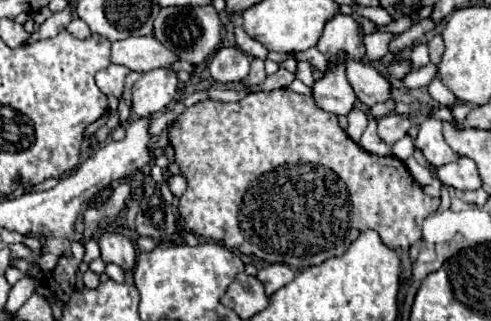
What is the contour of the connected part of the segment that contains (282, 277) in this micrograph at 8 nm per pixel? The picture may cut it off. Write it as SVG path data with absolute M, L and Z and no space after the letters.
M269 265L257 273L257 279L265 285L265 295L273 295L277 289L293 281L295 273L287 265Z

